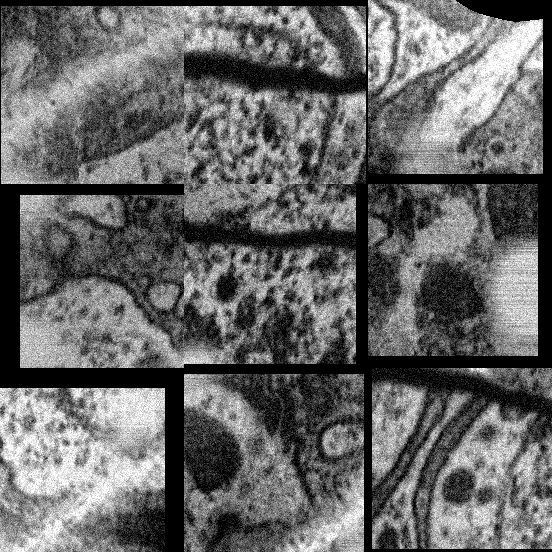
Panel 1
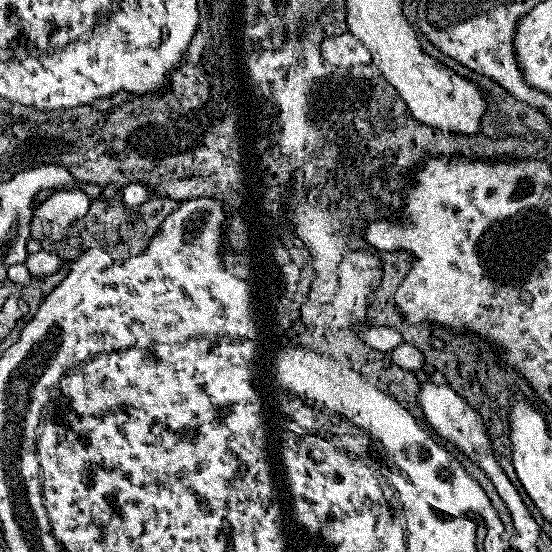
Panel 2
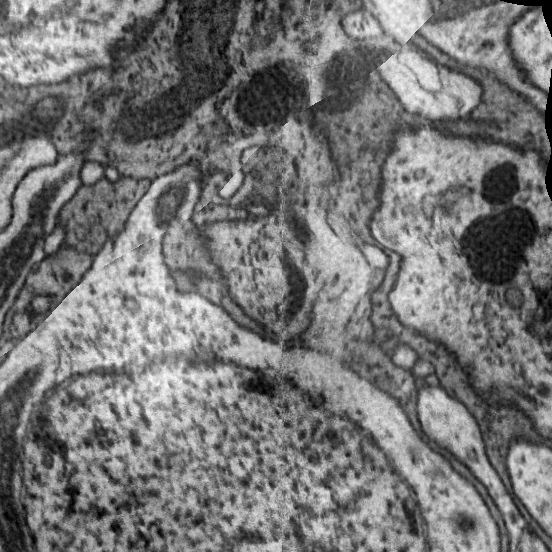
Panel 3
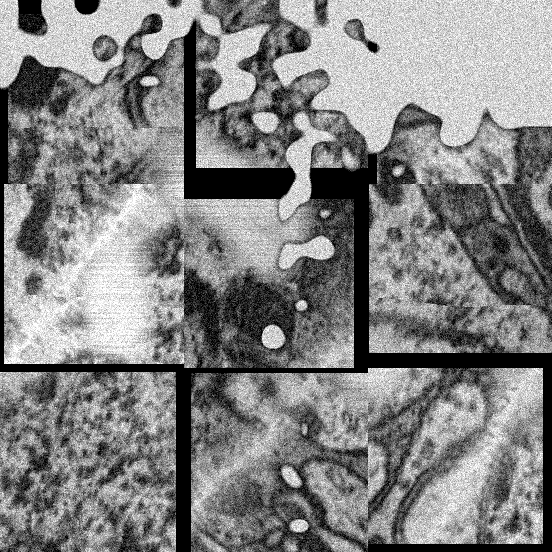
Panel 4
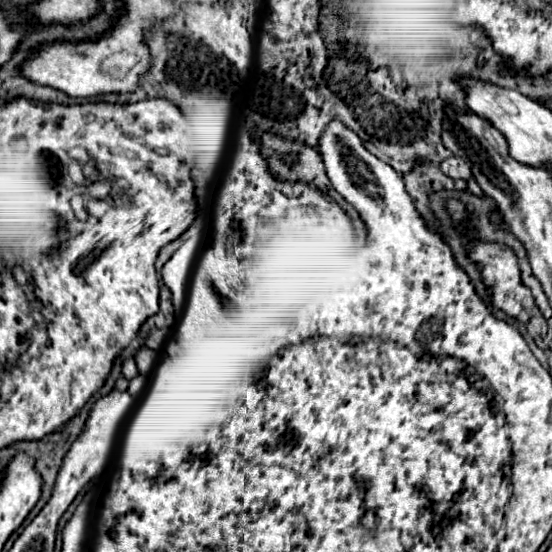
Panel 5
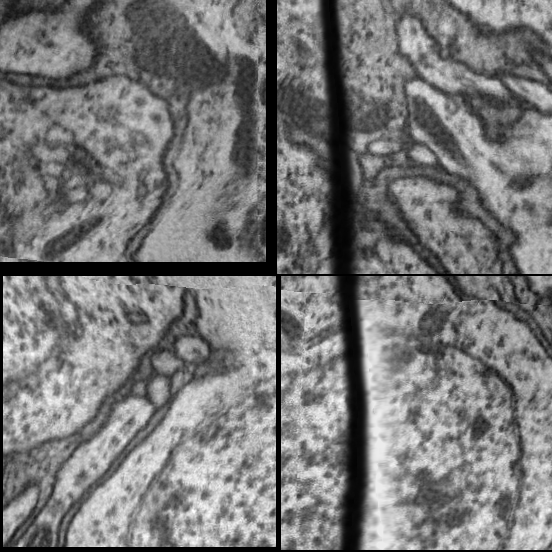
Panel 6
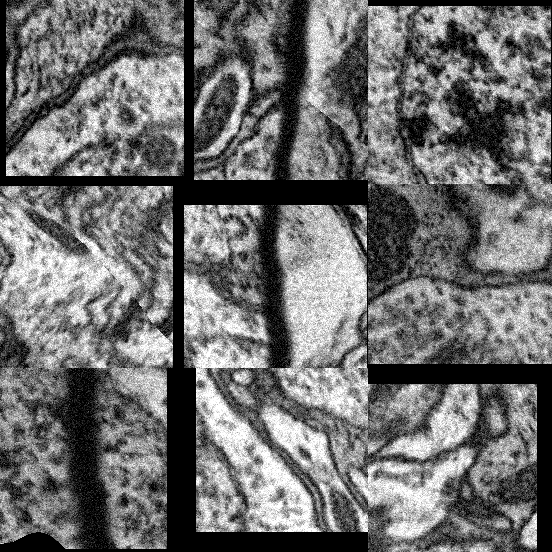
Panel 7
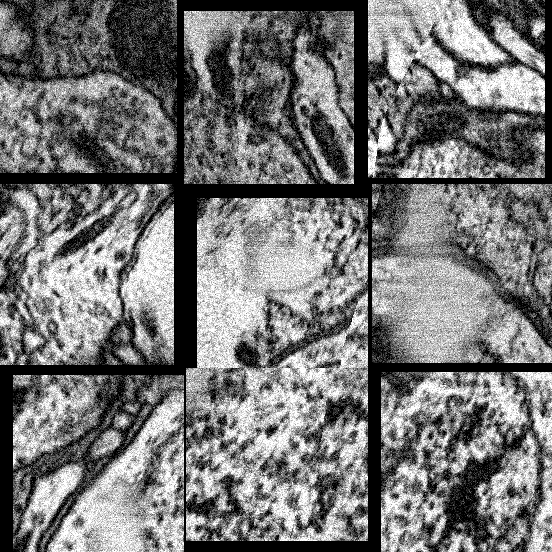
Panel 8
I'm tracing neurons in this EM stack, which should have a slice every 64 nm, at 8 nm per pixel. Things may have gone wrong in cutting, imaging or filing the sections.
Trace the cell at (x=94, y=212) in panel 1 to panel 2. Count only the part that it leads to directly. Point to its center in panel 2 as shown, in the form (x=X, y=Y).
(x=135, y=194)

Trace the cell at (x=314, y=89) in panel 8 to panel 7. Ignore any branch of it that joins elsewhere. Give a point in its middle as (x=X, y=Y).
(x=213, y=122)

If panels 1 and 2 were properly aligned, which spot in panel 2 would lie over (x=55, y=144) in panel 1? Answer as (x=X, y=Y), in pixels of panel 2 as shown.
(x=297, y=322)

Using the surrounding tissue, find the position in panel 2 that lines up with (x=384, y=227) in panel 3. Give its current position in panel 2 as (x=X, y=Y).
(x=390, y=229)

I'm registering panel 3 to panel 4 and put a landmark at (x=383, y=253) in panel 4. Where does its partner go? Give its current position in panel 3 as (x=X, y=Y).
(x=148, y=287)

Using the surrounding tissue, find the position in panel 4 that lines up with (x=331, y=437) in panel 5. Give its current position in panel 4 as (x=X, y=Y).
(x=169, y=434)

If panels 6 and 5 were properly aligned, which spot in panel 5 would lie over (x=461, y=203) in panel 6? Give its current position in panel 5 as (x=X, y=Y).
(x=497, y=216)

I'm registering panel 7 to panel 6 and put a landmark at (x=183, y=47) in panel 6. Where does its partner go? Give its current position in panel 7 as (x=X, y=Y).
(x=359, y=70)

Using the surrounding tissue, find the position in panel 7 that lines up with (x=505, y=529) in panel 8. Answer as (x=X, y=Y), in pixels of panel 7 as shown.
(x=435, y=155)

